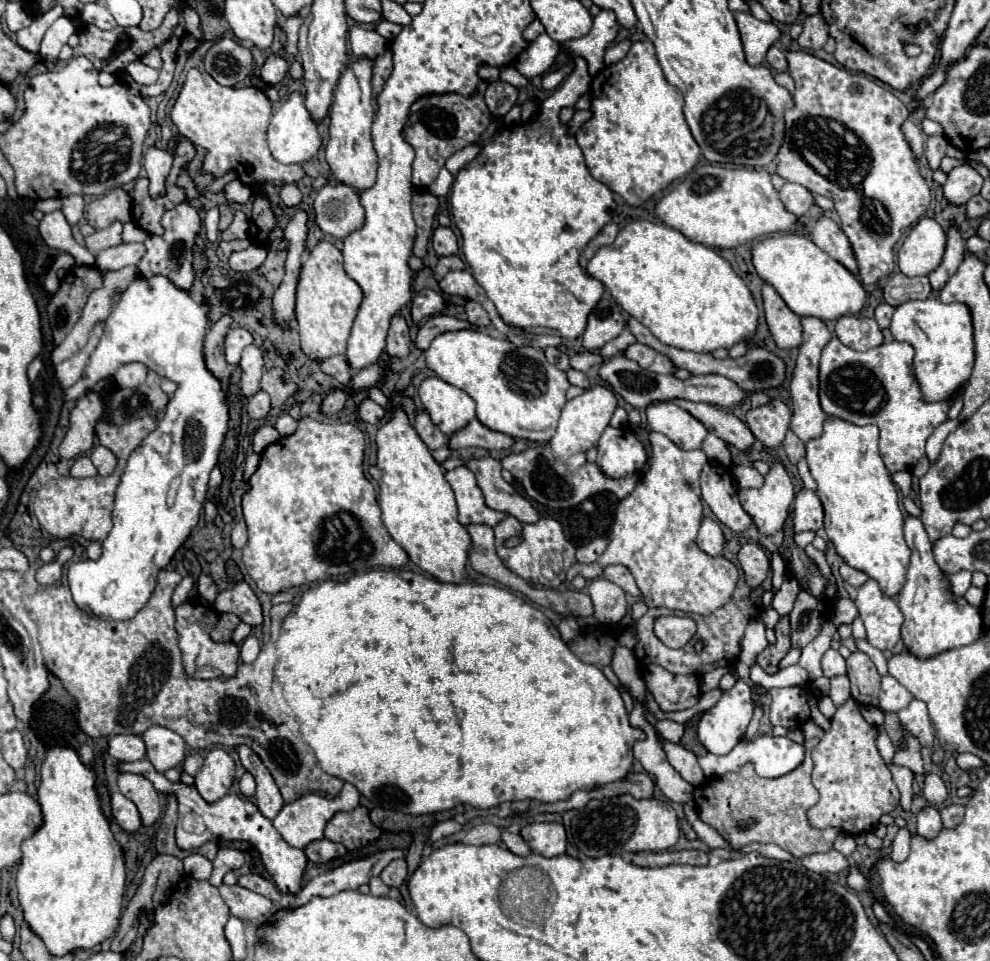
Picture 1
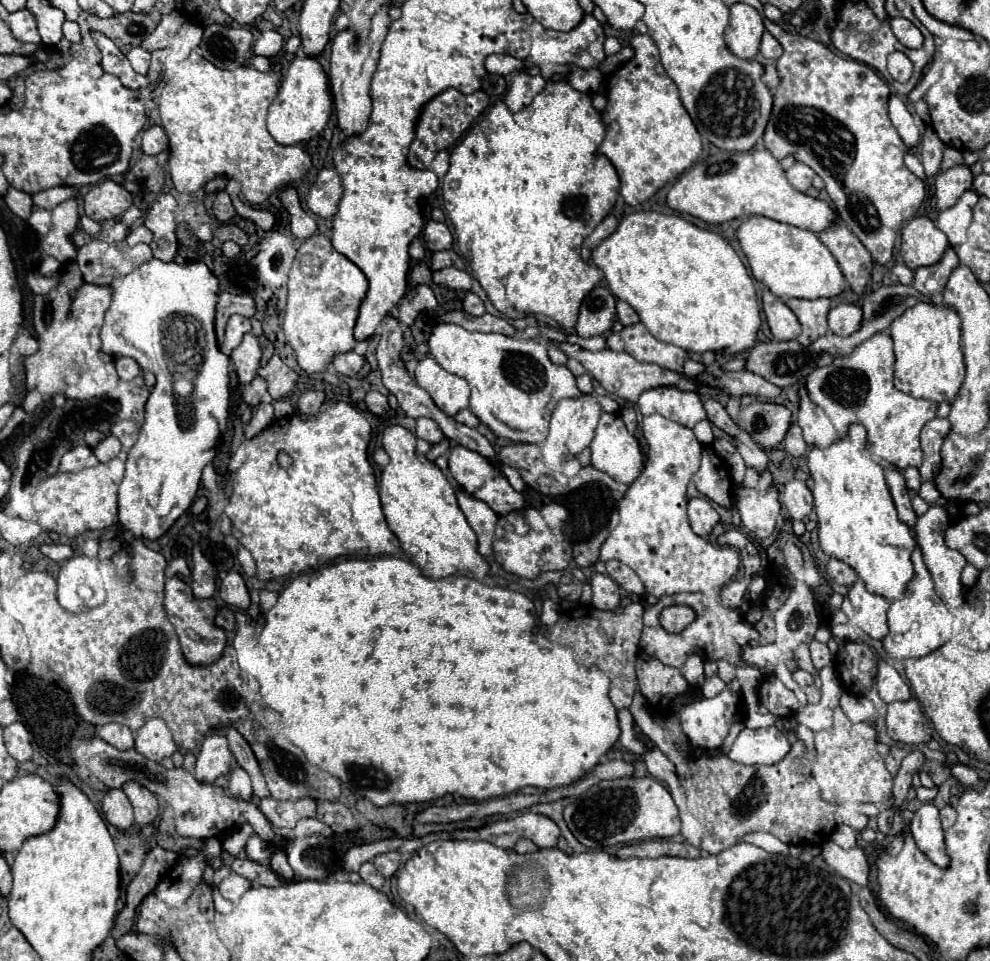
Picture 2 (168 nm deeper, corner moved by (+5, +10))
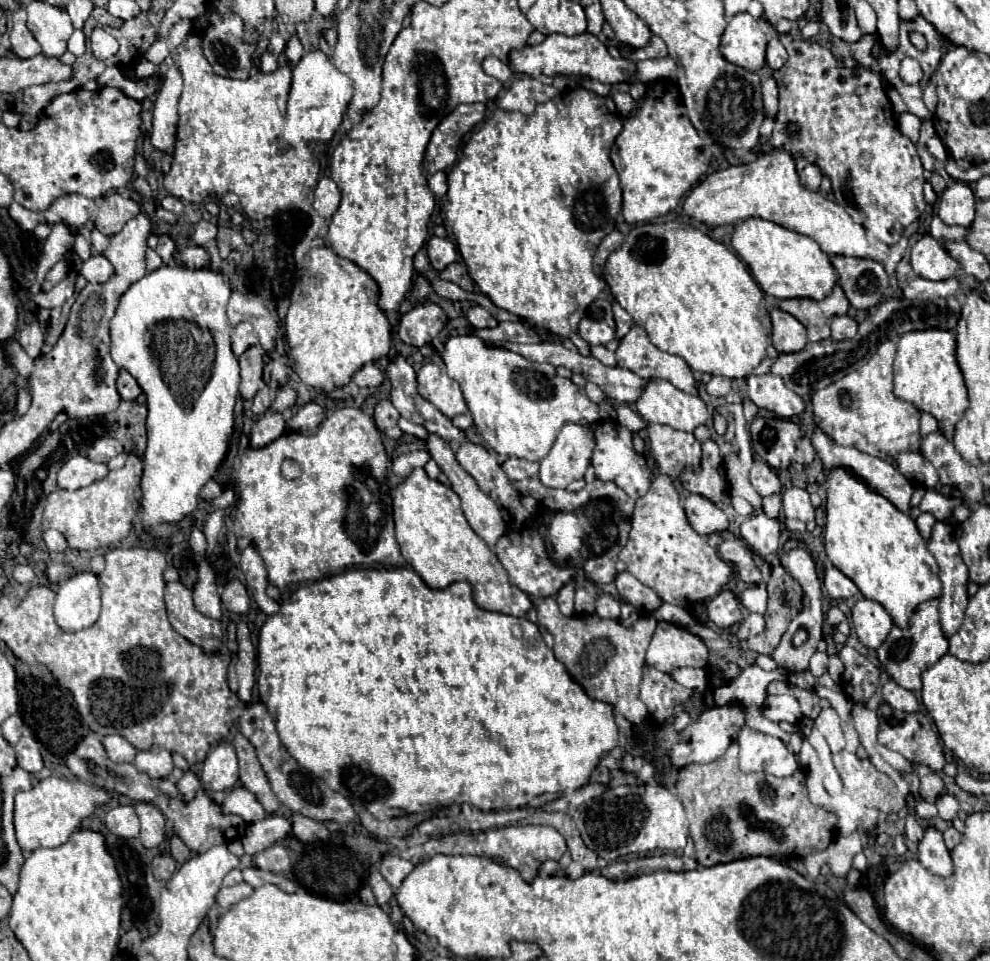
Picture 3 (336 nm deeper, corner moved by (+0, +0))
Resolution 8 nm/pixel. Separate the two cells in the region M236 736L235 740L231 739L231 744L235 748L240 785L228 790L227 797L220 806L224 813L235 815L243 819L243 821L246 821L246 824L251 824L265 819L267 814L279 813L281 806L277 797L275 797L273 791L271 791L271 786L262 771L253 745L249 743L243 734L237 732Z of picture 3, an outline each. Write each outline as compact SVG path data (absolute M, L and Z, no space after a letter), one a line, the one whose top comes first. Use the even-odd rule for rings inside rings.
M237 732L236 736L235 740L231 739L231 744L235 748L240 785L256 797L266 813L279 813L280 803L271 791L271 786L262 771L253 745L243 734Z
M241 785L228 790L225 801L220 805L224 813L235 815L246 824L265 819L267 814L261 803Z

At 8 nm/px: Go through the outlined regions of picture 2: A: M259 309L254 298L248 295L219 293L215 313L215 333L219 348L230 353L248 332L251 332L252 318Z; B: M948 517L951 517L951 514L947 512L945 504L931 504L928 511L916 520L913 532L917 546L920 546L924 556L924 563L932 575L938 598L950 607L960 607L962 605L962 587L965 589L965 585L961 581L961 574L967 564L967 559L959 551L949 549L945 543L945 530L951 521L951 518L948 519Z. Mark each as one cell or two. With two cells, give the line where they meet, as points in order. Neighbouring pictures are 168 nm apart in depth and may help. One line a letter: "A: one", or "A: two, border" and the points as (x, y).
A: two, border (249, 319), (242, 313), (234, 313), (229, 318), (222, 338), (223, 348)
B: one

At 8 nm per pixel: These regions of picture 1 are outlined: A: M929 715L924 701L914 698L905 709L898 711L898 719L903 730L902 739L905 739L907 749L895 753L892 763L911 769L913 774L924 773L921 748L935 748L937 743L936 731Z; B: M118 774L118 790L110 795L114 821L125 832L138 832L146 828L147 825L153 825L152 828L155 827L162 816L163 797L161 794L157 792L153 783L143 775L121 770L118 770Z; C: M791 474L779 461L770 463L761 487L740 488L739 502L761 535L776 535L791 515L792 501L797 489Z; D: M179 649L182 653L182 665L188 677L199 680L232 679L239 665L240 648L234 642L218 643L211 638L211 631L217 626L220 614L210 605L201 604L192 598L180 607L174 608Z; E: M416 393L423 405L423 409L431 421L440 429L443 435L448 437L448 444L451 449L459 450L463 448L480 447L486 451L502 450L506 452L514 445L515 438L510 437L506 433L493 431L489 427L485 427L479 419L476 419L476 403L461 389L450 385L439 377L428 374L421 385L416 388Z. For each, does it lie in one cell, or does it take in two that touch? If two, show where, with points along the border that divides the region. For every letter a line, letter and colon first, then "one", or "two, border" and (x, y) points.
A: two, border (902, 726), (913, 735), (922, 746)
B: two, border (117, 790), (132, 801), (138, 810), (143, 827)
C: one
D: one
E: two, border (475, 418), (461, 428), (448, 438)

